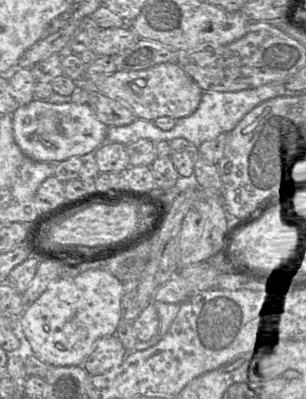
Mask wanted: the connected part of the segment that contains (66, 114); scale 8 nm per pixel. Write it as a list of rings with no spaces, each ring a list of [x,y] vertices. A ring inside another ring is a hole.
[[[36,100],[20,105],[11,114],[16,144],[29,158],[44,163],[58,163],[74,156],[94,153],[106,142],[107,127],[86,103],[48,103]]]

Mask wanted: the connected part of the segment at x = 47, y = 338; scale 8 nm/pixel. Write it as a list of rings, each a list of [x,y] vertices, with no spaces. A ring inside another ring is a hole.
[[[99,269],[86,270],[74,278],[59,278],[51,282],[46,290],[40,295],[40,297],[34,302],[28,304],[23,313],[18,317],[18,321],[21,326],[21,330],[28,341],[32,354],[44,363],[52,366],[82,366],[87,357],[94,350],[97,342],[106,336],[115,335],[116,329],[122,317],[122,296],[123,296],[123,284],[114,275],[109,272]]]

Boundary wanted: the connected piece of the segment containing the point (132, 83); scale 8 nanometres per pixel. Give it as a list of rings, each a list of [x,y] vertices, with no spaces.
[[[176,62],[156,65],[140,71],[119,71],[98,83],[96,91],[127,106],[137,119],[153,121],[160,117],[180,119],[193,114],[203,90]]]

